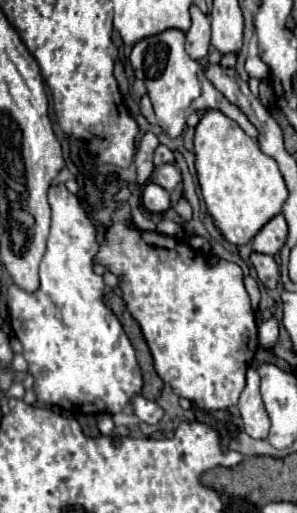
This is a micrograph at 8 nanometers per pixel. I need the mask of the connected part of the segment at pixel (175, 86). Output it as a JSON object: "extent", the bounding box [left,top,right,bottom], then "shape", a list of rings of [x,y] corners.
{"extent":[129,29,257,141],"shape":[[[167,29],[163,33],[157,33],[157,35],[151,35],[151,37],[145,37],[145,39],[137,41],[133,45],[129,61],[131,61],[131,67],[135,69],[135,77],[141,79],[147,87],[149,99],[151,99],[155,115],[157,115],[157,123],[173,139],[181,135],[187,117],[193,111],[197,111],[197,109],[199,111],[219,109],[227,117],[237,121],[253,141],[257,141],[257,129],[253,127],[253,123],[249,123],[249,117],[243,111],[237,111],[237,107],[233,107],[233,103],[229,103],[225,99],[225,95],[221,95],[207,81],[207,77],[203,73],[203,65],[199,61],[189,59],[189,55],[185,51],[185,33],[181,29]]]}

